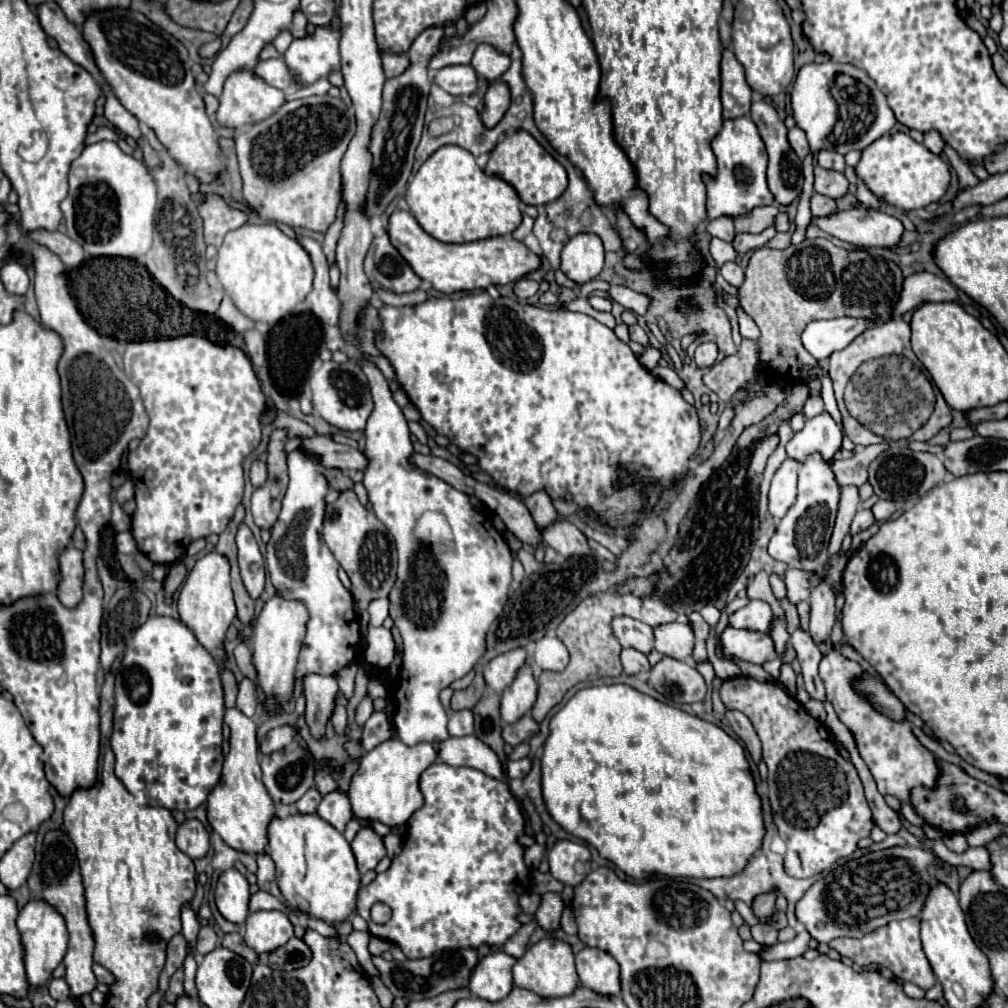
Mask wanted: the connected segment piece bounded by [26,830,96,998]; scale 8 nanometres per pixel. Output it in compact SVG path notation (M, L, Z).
M62 830L48 832L44 836L44 846L36 854L32 872L28 876L28 888L32 900L44 900L46 904L54 906L58 914L64 916L66 928L68 928L68 952L64 956L64 966L66 966L66 982L70 986L72 998L80 998L84 994L90 994L96 988L96 978L92 972L92 952L94 952L94 938L92 930L86 920L86 908L84 908L84 886L82 886L82 876L76 860L76 850L74 844L70 842L68 834Z

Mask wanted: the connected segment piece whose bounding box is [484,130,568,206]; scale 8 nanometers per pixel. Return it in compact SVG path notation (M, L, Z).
M516 130L514 134L506 136L504 140L500 140L496 144L496 148L490 152L490 160L484 168L486 174L490 176L500 176L502 180L510 182L520 200L524 204L548 204L554 202L556 198L562 196L562 192L568 186L568 178L566 178L566 170L562 168L562 164L558 164L534 138L530 132L526 130Z

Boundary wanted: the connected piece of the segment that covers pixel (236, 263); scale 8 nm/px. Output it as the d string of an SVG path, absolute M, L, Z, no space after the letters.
M244 224L226 234L216 256L216 276L236 308L254 322L274 324L312 292L310 254L274 224Z

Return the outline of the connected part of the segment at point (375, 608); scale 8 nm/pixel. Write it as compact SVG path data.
M378 598L370 604L370 624L372 626L382 626L384 620L388 618L388 606L390 606L390 600L388 598Z

